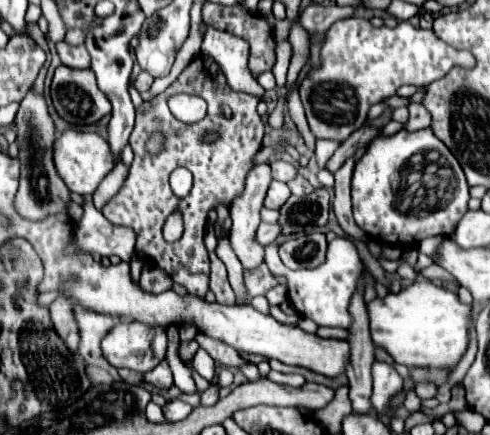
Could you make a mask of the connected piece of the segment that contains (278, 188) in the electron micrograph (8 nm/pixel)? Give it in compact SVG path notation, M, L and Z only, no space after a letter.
M274 180L274 182L270 184L270 188L268 188L264 206L278 210L288 198L290 198L290 188L288 188L284 182L276 182L276 180Z

